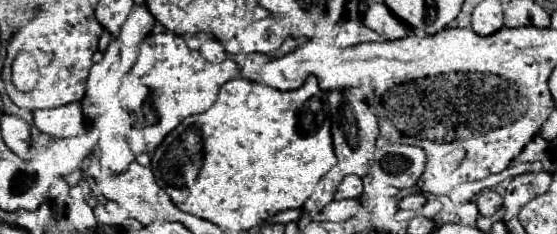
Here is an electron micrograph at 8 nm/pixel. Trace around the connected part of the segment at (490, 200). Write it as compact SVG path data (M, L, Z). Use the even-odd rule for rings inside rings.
M483 190L483 192L477 196L475 202L477 202L479 214L483 214L483 216L491 216L497 208L501 208L503 198L501 198L497 192L493 192L493 190Z

